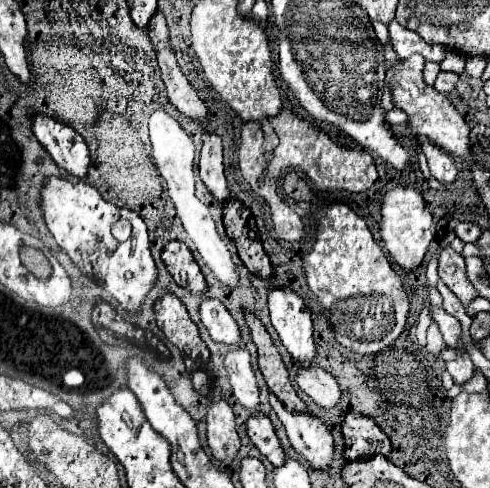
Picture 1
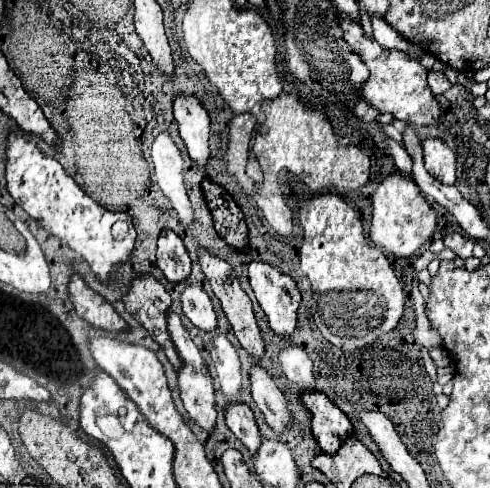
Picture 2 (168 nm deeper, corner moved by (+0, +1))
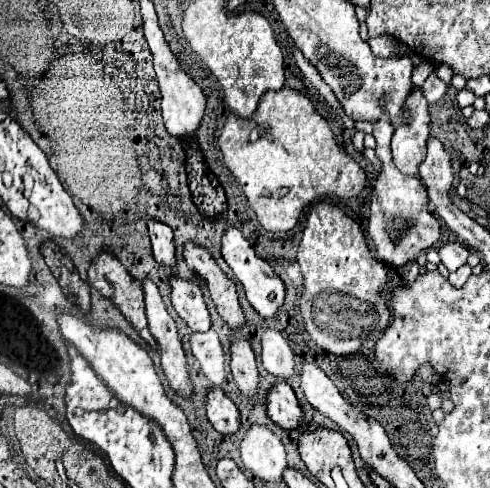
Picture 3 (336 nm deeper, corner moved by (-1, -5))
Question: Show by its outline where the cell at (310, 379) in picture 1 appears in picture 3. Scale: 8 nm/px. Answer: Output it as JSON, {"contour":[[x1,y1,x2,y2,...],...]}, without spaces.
{"contour":[[266,329,262,335,262,365,274,377,288,381,296,375,296,353,290,349,288,341,276,331]]}

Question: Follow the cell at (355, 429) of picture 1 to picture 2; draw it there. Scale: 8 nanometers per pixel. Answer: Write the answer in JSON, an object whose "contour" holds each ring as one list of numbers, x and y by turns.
{"contour":[[301,391,301,403,311,415,313,437,325,453,335,453,343,437,353,435,351,421,329,401,327,395]]}

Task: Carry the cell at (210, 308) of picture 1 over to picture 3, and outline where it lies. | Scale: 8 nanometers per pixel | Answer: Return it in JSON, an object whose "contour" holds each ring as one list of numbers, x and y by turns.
{"contour":[[176,277,170,279,170,285,172,285,172,305,176,313,188,323,192,331,208,331,212,327,212,321,202,297,202,289,192,281]]}

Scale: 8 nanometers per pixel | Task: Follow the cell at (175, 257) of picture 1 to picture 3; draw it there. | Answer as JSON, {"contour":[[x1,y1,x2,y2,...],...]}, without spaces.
{"contour":[[148,221,148,231,150,231,154,259,164,267,174,269,176,267,176,247,174,247,172,229,160,221]]}

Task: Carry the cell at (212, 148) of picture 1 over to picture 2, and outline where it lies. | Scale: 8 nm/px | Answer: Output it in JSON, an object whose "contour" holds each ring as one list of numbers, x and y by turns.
{"contour":[[179,93,173,99,173,117,189,157,201,169,209,161,209,115,195,95]]}

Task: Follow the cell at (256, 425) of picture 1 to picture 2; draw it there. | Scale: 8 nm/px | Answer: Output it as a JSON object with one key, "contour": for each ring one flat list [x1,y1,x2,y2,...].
{"contour":[[231,403,225,407,225,423,233,431,233,435,249,449,255,451,255,445,259,445,261,435,253,417,253,411,245,403]]}

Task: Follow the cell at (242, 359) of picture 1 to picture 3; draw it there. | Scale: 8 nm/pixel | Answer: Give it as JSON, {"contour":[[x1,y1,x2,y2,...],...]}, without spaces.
{"contour":[[206,331,206,333,192,333,190,335,190,345,192,353,200,363,200,369,204,375,210,379,214,387,226,381,226,357,222,343,216,335,216,331]]}

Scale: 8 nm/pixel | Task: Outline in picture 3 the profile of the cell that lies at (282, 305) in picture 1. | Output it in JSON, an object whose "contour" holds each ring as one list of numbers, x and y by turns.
{"contour":[[228,229,224,233,224,239,222,239,222,257,232,267,234,275,238,277,238,281,244,285,246,299,258,311,258,315,266,317,266,319,274,317,278,313,278,309,284,305,284,297,286,297,284,281,274,273,274,269,264,259,256,257,254,249,250,247,250,243,242,237,242,233,238,229]]}

